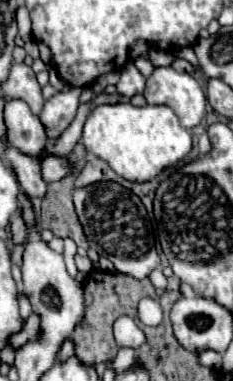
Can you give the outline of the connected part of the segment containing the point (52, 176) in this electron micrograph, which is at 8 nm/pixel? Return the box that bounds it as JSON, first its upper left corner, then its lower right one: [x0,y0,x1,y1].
[43,156,69,182]

